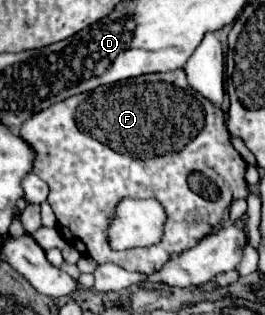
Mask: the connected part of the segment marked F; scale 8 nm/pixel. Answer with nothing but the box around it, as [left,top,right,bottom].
[19,69,249,273]

